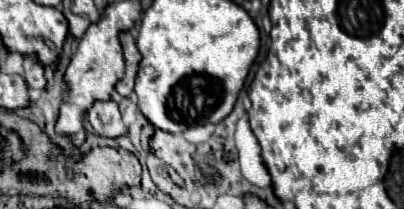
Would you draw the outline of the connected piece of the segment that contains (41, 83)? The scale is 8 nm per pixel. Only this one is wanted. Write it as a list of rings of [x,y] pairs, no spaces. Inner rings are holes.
[[[25,56],[25,82],[29,88],[45,88],[45,68],[37,62],[37,56]]]

